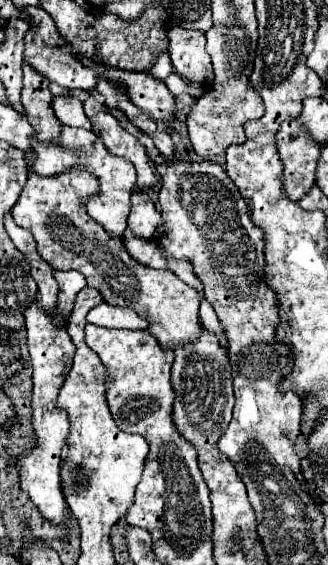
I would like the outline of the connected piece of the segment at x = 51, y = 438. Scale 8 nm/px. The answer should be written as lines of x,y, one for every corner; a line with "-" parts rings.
31,303
25,311
25,327
27,327
27,345
33,365
33,429
37,433
37,447
19,459
21,465
21,489
31,497
31,501
37,505
41,515
55,525
63,521
67,503
63,503
61,483
59,483
59,463
61,463
61,449
65,445
65,439
69,435
69,419
65,411
59,411
57,407
57,393
71,371
75,345
71,343
71,337
67,335
65,325
55,327
55,319
43,311
37,303

